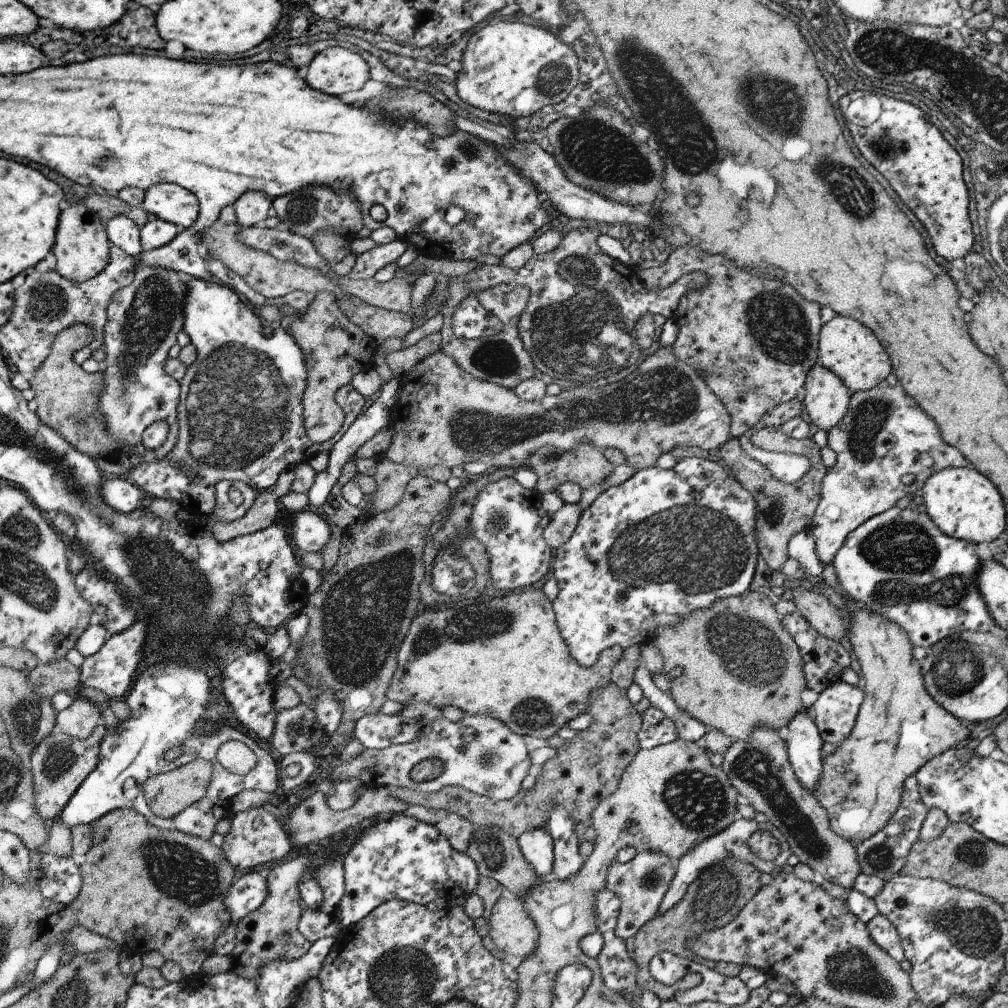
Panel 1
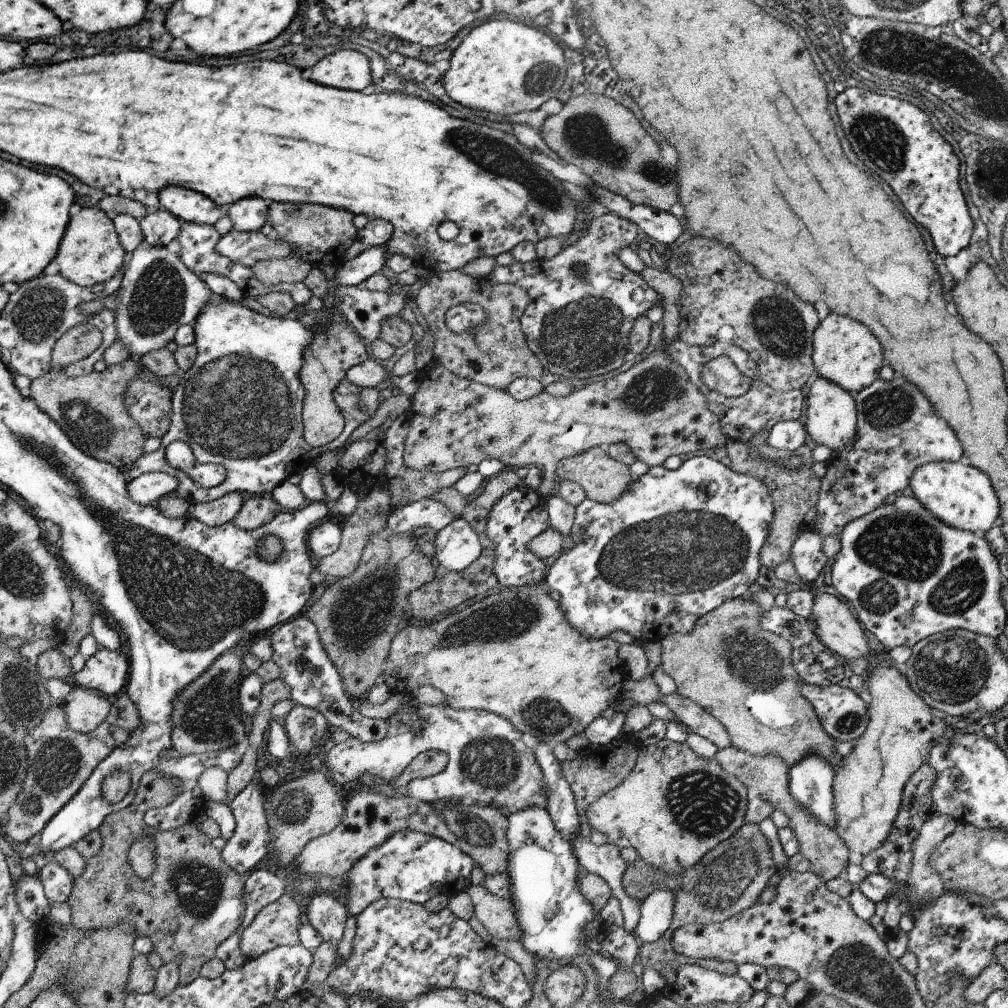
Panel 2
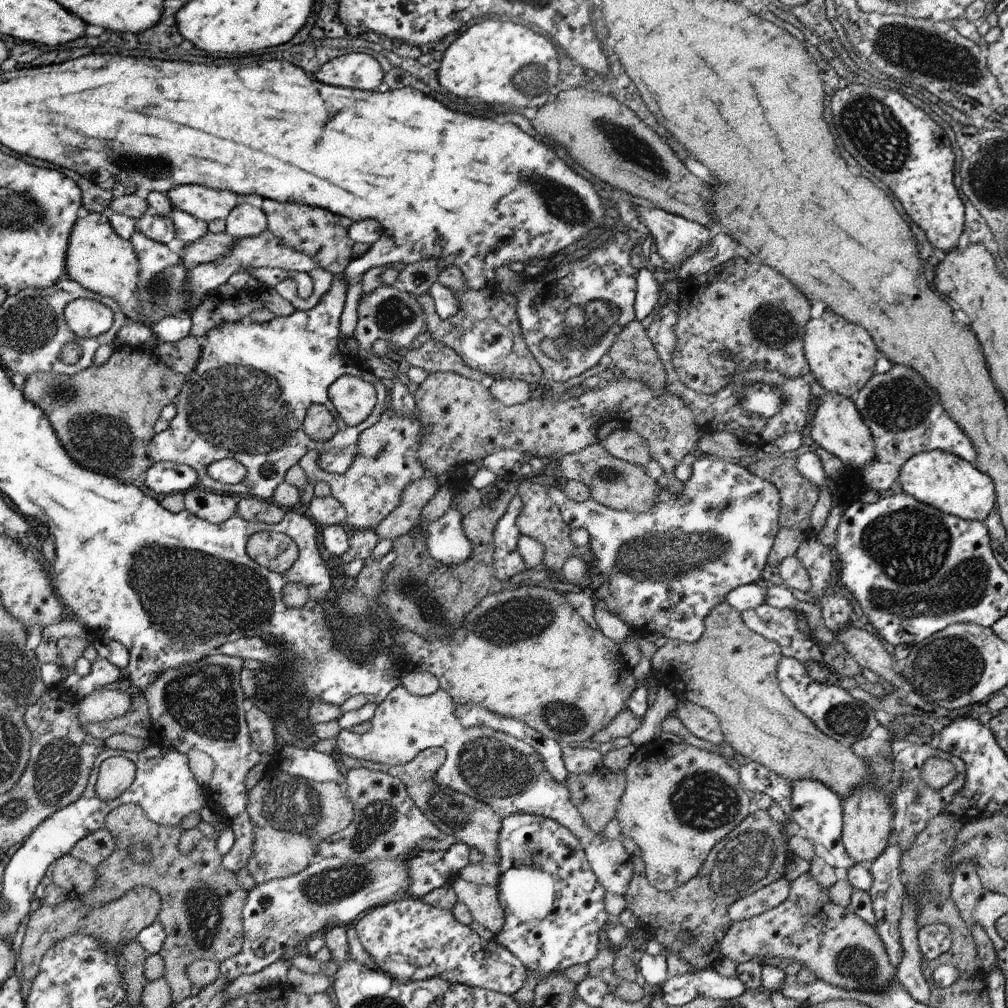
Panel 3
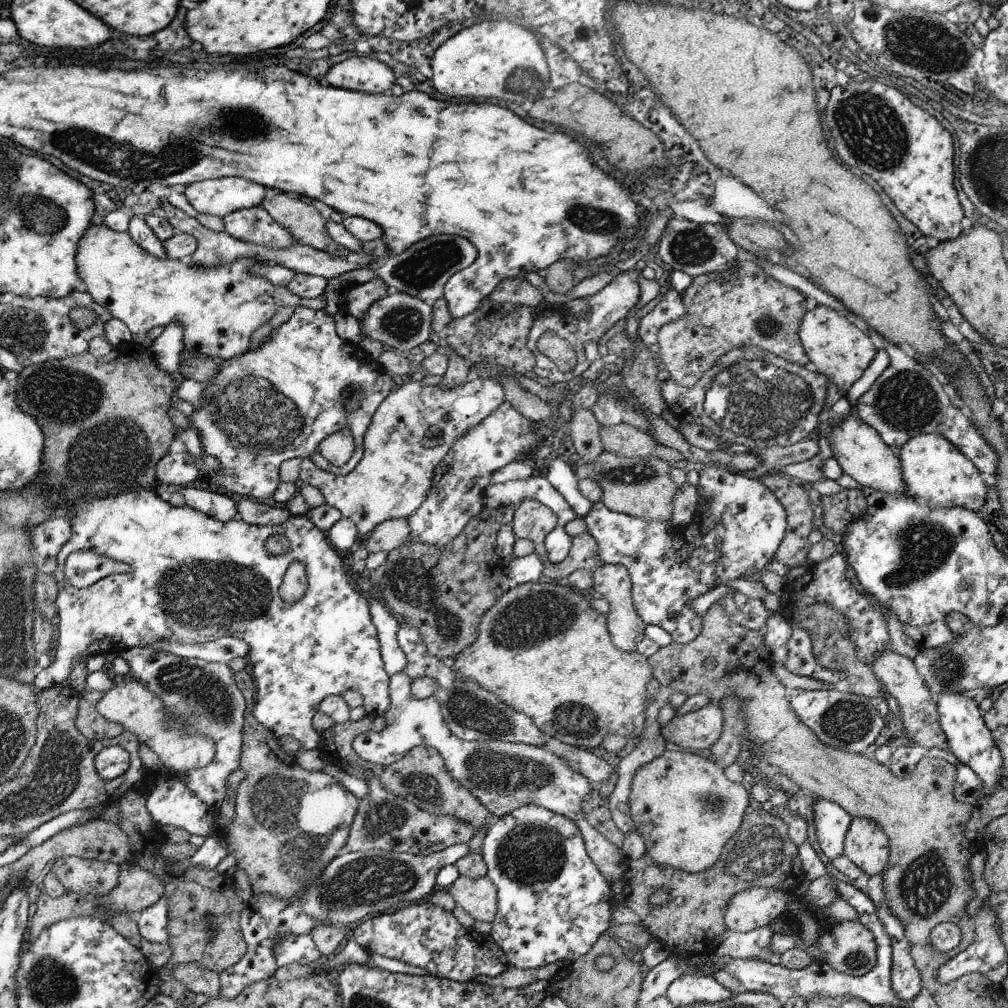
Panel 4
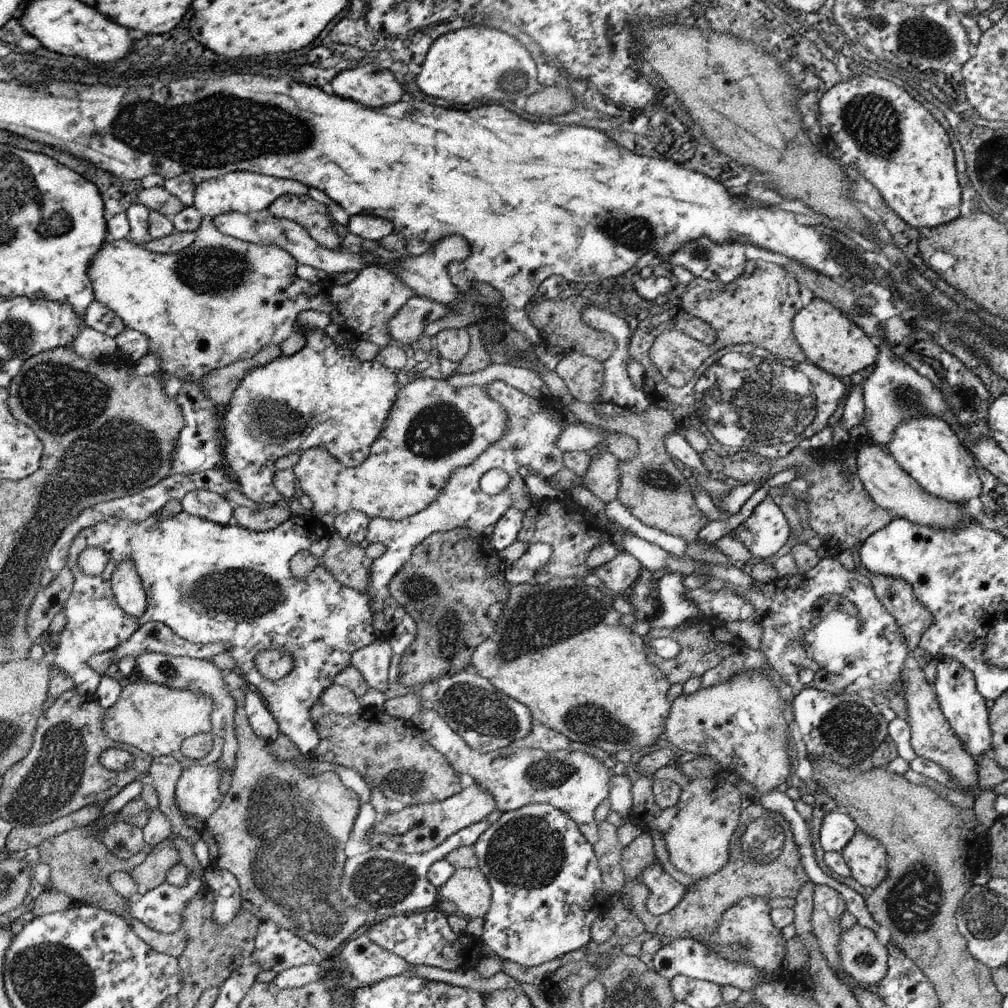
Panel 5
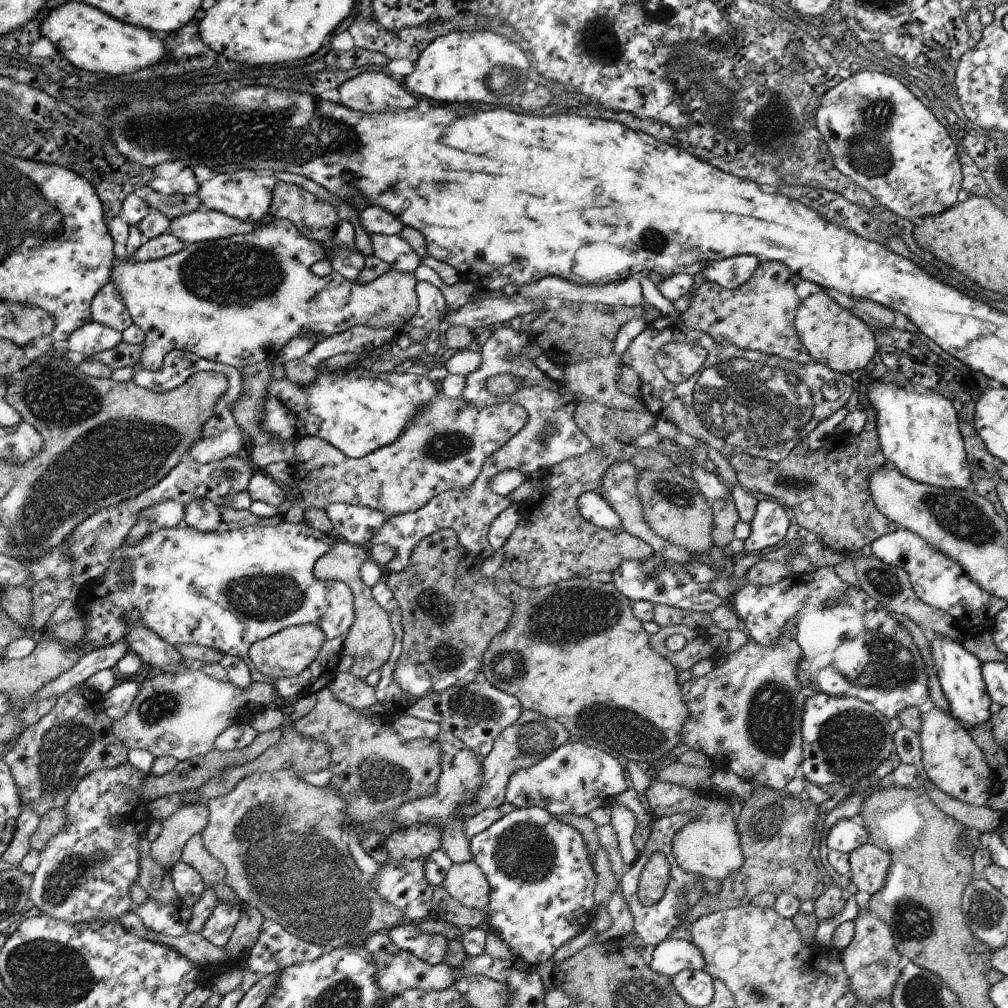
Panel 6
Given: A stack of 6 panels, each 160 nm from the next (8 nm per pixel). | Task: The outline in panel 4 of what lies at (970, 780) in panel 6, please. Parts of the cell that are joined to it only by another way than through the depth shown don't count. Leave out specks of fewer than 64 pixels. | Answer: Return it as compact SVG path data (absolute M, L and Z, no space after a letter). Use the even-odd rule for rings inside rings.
M889 647L870 662L869 666L887 692L898 700L900 717L908 731L908 737L911 737L916 744L929 749L948 750L948 741L939 723L936 700L929 688L926 688L913 659L906 658Z

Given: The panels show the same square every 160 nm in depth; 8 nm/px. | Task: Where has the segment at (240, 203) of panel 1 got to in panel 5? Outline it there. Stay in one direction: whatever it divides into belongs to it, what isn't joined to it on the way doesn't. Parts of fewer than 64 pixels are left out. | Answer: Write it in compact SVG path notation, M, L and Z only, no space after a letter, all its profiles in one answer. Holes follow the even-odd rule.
M268 209L246 214L239 213L238 211L230 211L229 213L216 215L210 220L226 236L257 245L279 246L281 249L287 250L292 254L298 264L309 264L310 266L314 266L314 268L324 270L328 274L337 272L343 275L348 270L360 272L365 266L368 266L363 257L359 254L348 252L343 246L334 250L324 248L314 240L311 233L303 225L298 224L296 221L275 217Z

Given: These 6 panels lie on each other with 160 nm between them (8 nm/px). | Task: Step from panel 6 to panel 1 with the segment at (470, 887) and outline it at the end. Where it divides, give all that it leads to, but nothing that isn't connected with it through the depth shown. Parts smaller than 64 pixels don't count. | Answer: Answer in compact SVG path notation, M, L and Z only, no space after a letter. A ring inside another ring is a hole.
M500 897L491 909L488 924L494 944L506 954L528 958L536 950L539 930L523 900Z

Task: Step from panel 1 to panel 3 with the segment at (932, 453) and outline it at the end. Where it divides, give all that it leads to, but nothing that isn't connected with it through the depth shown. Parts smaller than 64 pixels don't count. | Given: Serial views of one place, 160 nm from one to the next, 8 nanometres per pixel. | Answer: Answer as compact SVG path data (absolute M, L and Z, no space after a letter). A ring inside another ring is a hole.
M894 366L884 374L875 373L856 394L854 404L864 424L870 429L875 444L875 455L871 463L859 471L843 467L835 477L832 476L835 487L831 494L846 508L856 499L860 501L860 496L866 490L874 490L880 494L891 491L899 480L903 464L918 453L944 451L975 466L976 452L972 448L972 442L944 412L938 394L914 370L906 366Z

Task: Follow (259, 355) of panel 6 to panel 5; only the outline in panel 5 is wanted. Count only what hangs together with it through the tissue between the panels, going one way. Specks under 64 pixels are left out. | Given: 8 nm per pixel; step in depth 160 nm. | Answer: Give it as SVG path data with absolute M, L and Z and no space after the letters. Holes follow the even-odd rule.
M203 216L201 224L196 231L195 239L191 242L191 246L177 253L160 254L152 252L144 248L143 245L138 245L130 238L120 240L109 240L108 248L104 248L104 252L100 252L100 256L96 256L96 264L92 264L92 282L94 284L94 300L100 301L106 305L112 312L115 312L129 329L145 334L149 338L149 352L157 352L161 356L161 373L170 377L179 378L185 383L200 383L203 376L211 370L219 369L229 364L234 364L236 361L244 361L246 358L251 358L263 346L268 344L280 344L282 340L288 338L292 330L296 329L295 321L297 316L304 310L319 310L326 312L331 316L331 322L339 324L348 332L357 334L359 339L373 342L379 347L385 347L392 342L387 324L392 316L396 315L400 307L405 305L405 302L412 298L413 290L408 288L396 275L388 269L383 269L376 265L365 266L358 272L356 278L349 284L333 286L325 292L322 285L310 283L300 279L295 274L296 262L294 256L287 250L281 249L276 245L257 245L235 239L231 236L222 234L209 217Z

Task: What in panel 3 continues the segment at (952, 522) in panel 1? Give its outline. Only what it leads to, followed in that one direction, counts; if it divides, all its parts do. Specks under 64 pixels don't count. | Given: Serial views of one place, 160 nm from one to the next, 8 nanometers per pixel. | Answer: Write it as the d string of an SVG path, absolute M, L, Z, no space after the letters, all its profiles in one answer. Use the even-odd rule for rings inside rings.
M926 451L910 457L900 469L900 488L918 502L965 521L982 521L992 512L995 484L971 462L944 451Z

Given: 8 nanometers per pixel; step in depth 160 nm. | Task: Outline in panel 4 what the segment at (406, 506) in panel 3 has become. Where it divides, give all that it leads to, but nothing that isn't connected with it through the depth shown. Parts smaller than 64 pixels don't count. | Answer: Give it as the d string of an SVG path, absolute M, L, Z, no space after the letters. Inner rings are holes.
M388 519L380 523L366 538L363 545L370 553L387 552L390 554L408 539L409 522L407 519Z

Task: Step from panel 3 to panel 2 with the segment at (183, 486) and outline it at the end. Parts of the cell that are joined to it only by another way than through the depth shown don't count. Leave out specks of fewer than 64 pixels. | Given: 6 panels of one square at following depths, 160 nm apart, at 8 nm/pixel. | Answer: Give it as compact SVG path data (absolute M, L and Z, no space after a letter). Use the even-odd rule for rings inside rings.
M144 473L128 482L131 499L148 506L163 496L174 494L179 480L168 473Z

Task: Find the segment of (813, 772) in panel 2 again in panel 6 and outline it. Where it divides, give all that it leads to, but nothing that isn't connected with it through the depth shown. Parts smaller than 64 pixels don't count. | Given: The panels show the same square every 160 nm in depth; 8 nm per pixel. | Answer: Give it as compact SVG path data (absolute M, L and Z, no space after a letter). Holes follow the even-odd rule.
M843 818L831 826L826 844L830 851L851 853L855 848L869 842L868 838L870 838L868 831L861 821Z

